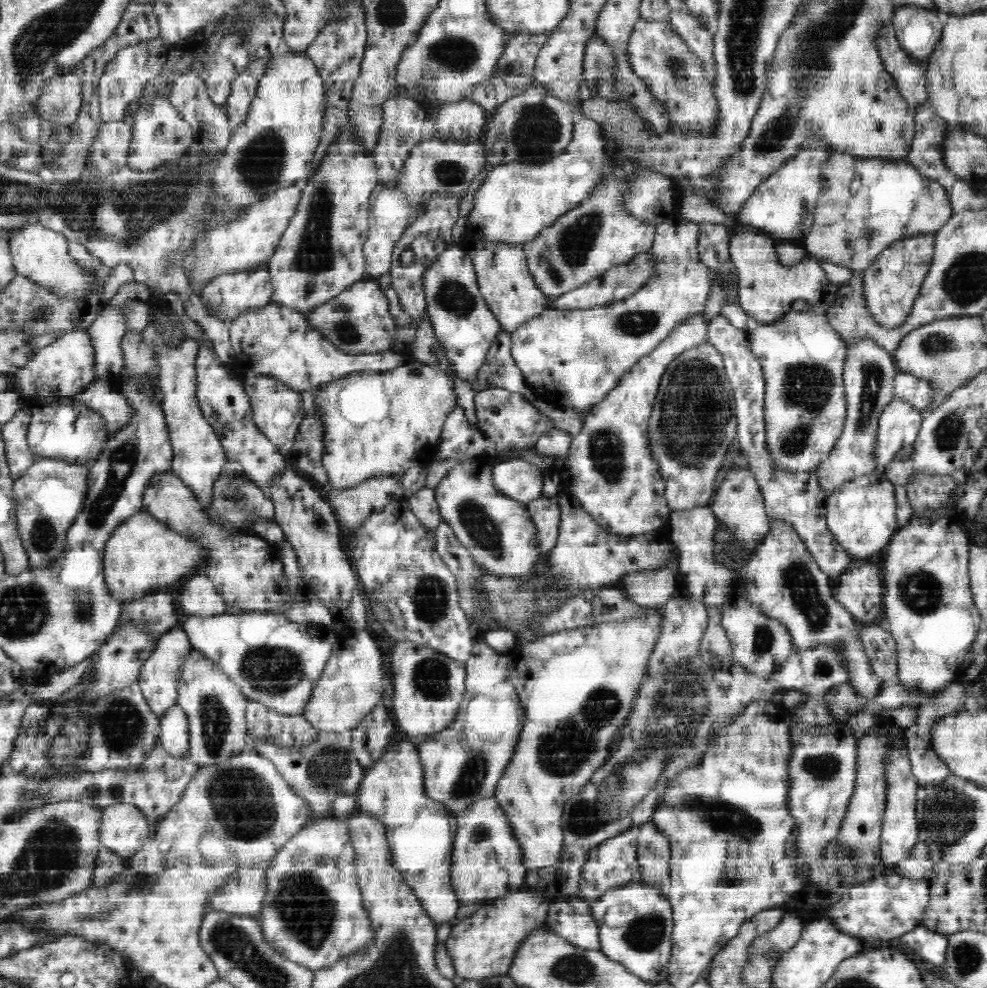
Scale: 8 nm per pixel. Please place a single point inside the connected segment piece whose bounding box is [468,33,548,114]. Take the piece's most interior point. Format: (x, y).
(514, 71)

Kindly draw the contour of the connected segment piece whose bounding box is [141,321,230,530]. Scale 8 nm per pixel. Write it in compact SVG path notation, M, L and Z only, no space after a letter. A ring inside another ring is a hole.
M148 322L148 325L141 332L142 339L146 344L156 346L158 362L158 374L160 379L157 380L157 387L161 389L161 407L165 414L167 422L167 428L169 429L169 436L172 447L172 464L171 470L174 474L178 475L183 482L194 492L194 496L198 499L199 503L202 503L203 510L206 511L206 515L210 515L210 518L214 519L214 523L218 523L218 526L222 527L222 530L228 530L229 524L225 524L225 520L221 520L220 516L217 516L217 512L213 512L212 509L212 487L214 481L220 476L224 463L227 461L227 455L222 448L218 436L214 433L214 429L210 427L209 421L205 419L203 412L200 409L200 400L197 397L197 366L196 359L198 356L199 345L197 341L188 337L183 344L178 347L166 347L166 343L162 342L163 336L160 336L159 324L155 322Z

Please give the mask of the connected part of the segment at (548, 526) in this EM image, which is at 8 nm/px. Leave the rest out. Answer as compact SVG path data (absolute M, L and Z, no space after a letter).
M540 497L524 504L533 524L537 525L537 547L548 554L556 546L561 507L556 499Z

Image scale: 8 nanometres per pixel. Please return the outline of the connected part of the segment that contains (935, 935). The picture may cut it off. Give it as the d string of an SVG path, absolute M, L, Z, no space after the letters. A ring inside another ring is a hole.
M922 924L902 936L902 942L908 944L914 952L918 952L918 958L922 958L924 966L939 968L945 963L949 937L938 932L932 932Z

